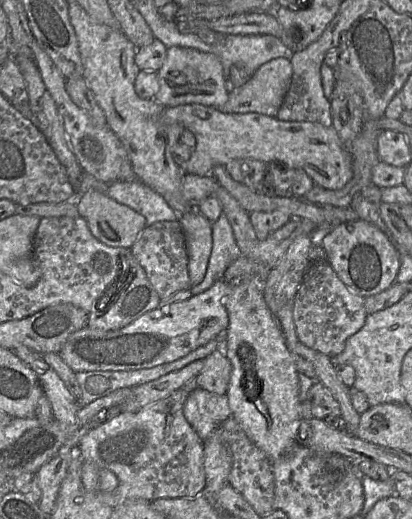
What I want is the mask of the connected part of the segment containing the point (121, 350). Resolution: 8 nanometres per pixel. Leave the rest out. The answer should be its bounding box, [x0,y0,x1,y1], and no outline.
[59,279,232,373]

